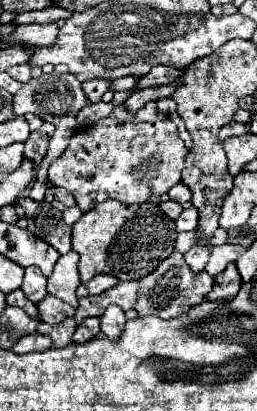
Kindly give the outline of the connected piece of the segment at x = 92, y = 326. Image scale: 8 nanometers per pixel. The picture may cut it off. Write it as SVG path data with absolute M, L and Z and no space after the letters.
M87 317L81 325L77 325L77 331L73 335L73 343L91 341L99 333L99 317Z

